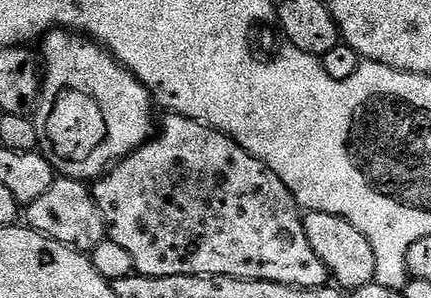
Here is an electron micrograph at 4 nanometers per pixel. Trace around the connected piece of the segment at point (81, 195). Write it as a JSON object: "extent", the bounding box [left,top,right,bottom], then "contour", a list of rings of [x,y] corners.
{"extent":[23,177,107,252],"contour":[[[54,177],[51,188],[47,188],[39,200],[24,207],[23,222],[29,229],[59,244],[70,246],[72,250],[92,252],[107,241],[103,212],[99,212],[92,189],[80,178]]]}

